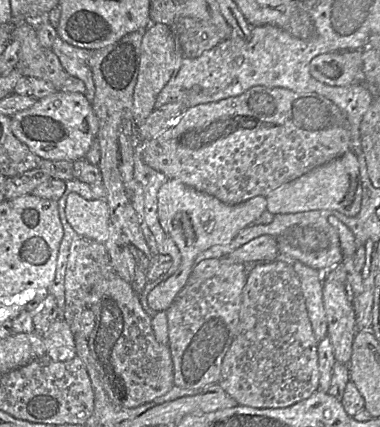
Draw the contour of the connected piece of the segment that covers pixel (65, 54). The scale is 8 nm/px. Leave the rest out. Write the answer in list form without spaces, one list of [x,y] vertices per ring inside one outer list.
[[[60,37],[55,39],[52,50],[66,72],[84,82],[86,86],[85,95],[92,104],[96,88],[89,61],[93,51],[73,46]]]

